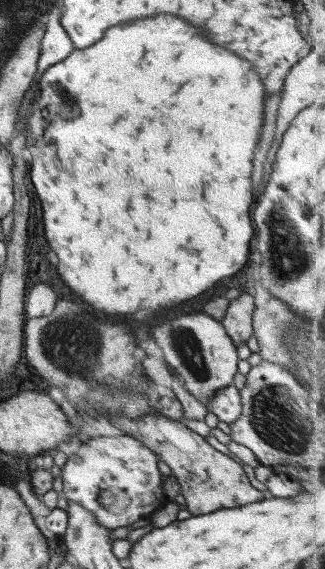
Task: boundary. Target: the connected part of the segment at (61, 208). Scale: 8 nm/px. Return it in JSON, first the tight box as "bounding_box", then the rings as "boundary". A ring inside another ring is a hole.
{"bounding_box":[26,16,264,316],"boundary":[[[156,16],[156,20],[146,20],[142,18],[140,22],[128,22],[108,28],[104,32],[104,36],[88,46],[88,48],[74,49],[70,52],[68,58],[64,58],[62,62],[53,64],[38,78],[38,93],[32,100],[32,106],[28,108],[26,112],[27,133],[28,140],[26,140],[26,146],[32,154],[32,166],[30,166],[30,180],[34,184],[34,190],[42,202],[42,210],[44,210],[44,230],[46,230],[46,238],[52,246],[52,250],[56,252],[58,256],[58,274],[62,278],[62,282],[70,288],[70,290],[76,290],[74,294],[80,296],[86,304],[90,304],[94,310],[100,310],[108,316],[134,316],[136,310],[140,310],[140,300],[142,300],[142,310],[154,310],[154,312],[164,312],[164,310],[172,310],[188,300],[194,300],[198,296],[202,296],[206,292],[206,288],[212,288],[214,282],[220,282],[224,278],[230,278],[234,276],[238,270],[242,270],[242,266],[248,262],[248,254],[250,254],[250,240],[254,238],[254,230],[252,230],[252,220],[250,220],[250,206],[252,206],[252,180],[250,180],[250,174],[252,174],[253,164],[252,158],[254,158],[254,152],[257,151],[256,138],[258,138],[258,132],[264,124],[264,84],[260,80],[260,76],[256,74],[256,68],[254,66],[248,66],[248,62],[232,56],[232,52],[224,52],[224,48],[216,46],[216,44],[208,44],[206,38],[202,38],[200,30],[192,28],[188,22],[180,20],[180,18],[174,18],[174,16]]]}

